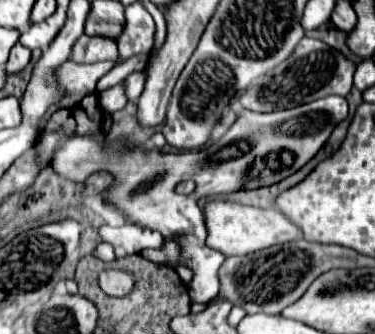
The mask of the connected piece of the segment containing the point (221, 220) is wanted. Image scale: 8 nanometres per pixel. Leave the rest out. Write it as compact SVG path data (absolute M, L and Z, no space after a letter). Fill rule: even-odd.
M216 199L216 201L206 203L204 217L206 217L206 227L210 229L210 245L214 245L214 249L222 251L226 257L256 253L272 245L292 243L304 237L302 229L294 225L288 217L282 217L278 209L258 209L258 207L248 207L248 205Z

